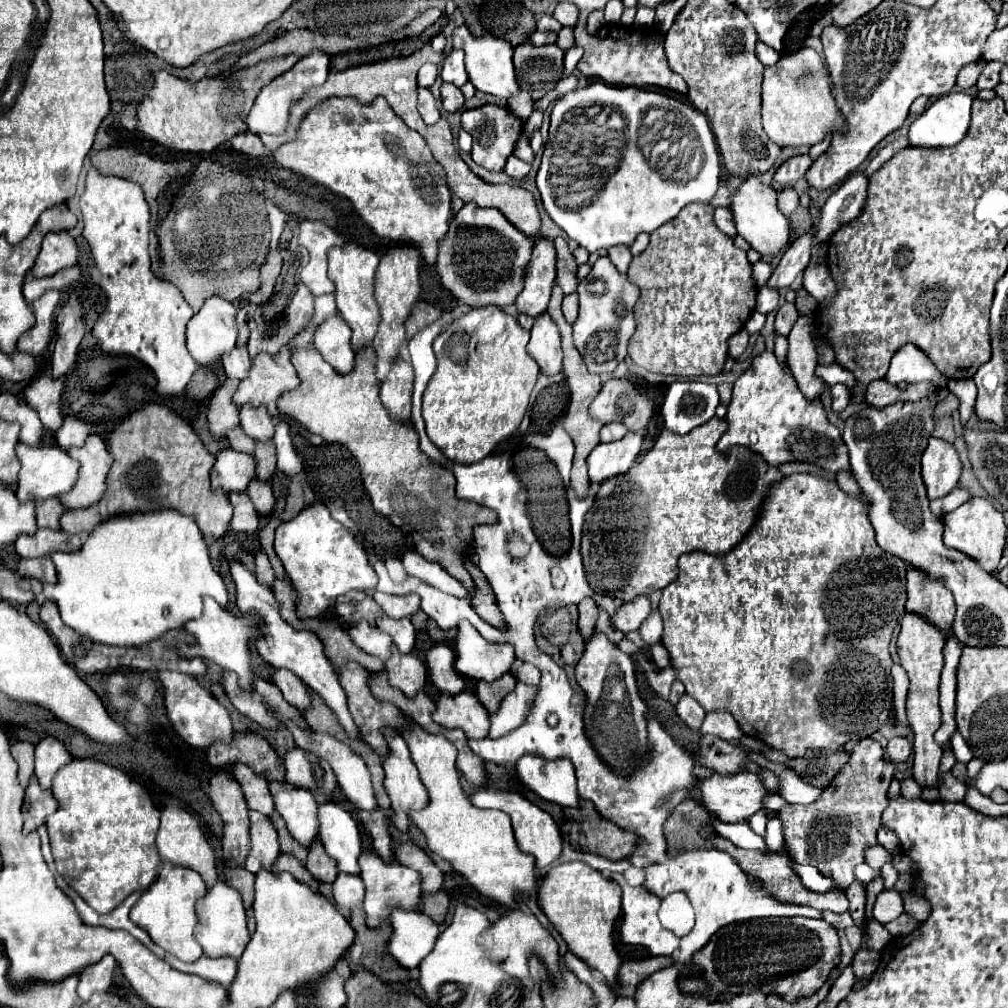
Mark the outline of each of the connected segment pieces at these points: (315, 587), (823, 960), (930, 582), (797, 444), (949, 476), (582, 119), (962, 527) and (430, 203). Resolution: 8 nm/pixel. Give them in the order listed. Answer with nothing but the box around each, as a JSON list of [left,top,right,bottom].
[[275,501,377,619],[683,917,839,1001],[907,567,953,631],[719,349,851,473],[921,437,961,499],[535,85,721,253],[943,497,1007,571],[273,97,451,265]]

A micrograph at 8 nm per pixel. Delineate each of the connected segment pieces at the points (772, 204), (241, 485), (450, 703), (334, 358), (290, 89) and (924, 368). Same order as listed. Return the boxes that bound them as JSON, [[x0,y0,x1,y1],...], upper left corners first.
[[731,177,791,257],[211,449,255,493],[433,691,489,739],[313,315,355,375],[245,51,331,135],[887,345,947,387]]

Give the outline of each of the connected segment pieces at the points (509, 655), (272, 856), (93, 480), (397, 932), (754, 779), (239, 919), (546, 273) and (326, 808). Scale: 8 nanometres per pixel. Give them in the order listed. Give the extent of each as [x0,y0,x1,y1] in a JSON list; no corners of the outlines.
[[457,621,515,681],[245,811,279,873],[61,435,113,509],[389,909,439,969],[699,771,767,821],[197,881,249,961],[515,237,557,317],[319,803,361,875]]

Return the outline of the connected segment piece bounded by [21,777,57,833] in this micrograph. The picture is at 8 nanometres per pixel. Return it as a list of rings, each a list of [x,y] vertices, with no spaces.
[[[33,777],[27,791],[25,791],[25,799],[23,799],[23,807],[21,807],[21,813],[23,813],[23,831],[25,833],[31,833],[35,831],[39,825],[45,823],[45,817],[51,815],[55,811],[57,803],[53,799],[53,793],[51,791],[43,791],[37,783],[37,779]]]

